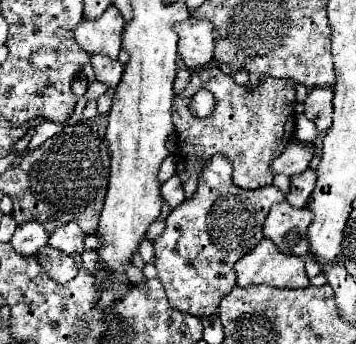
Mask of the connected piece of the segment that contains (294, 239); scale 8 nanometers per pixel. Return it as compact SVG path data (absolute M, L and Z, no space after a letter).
M282 201L270 209L270 215L264 221L262 233L276 245L280 253L300 257L308 253L306 229L310 225L310 219L312 219L310 209L306 207L296 209L286 201Z

